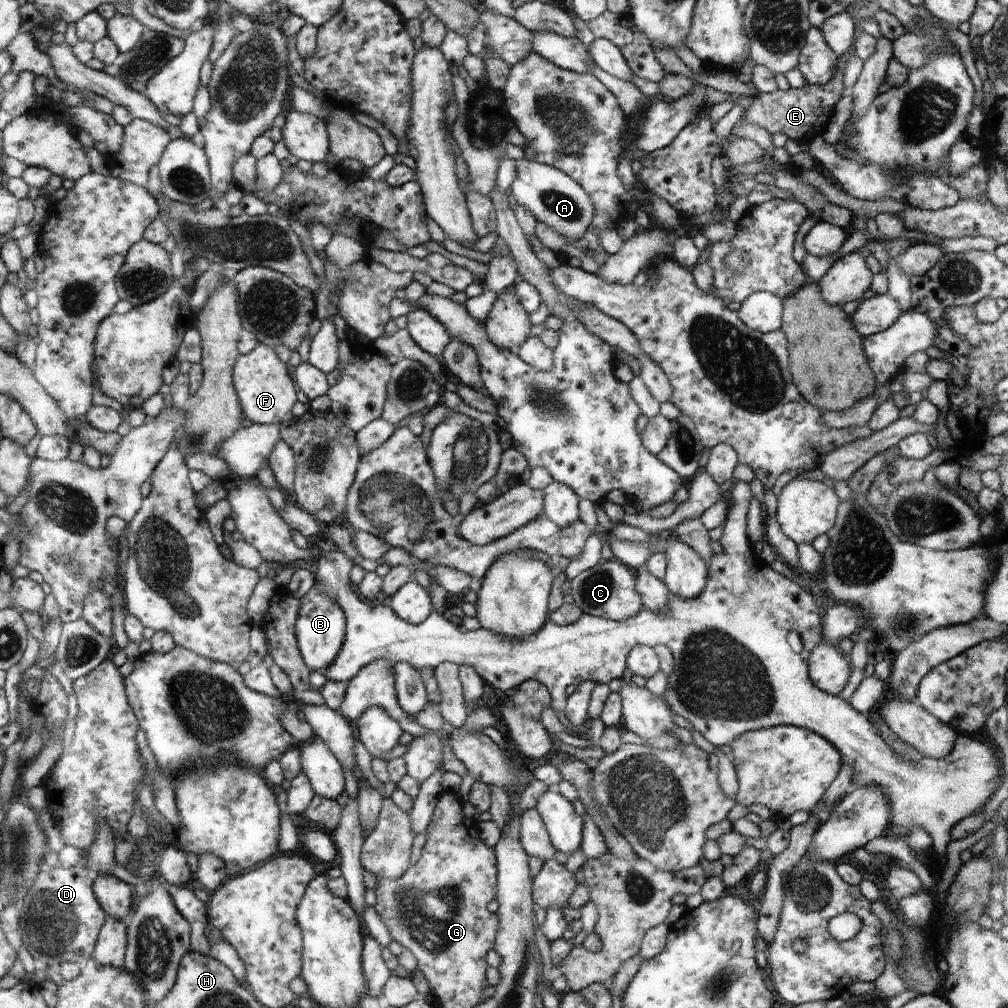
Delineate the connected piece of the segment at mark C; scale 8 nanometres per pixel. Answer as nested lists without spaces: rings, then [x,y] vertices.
[[[615,559],[601,560],[592,568],[580,572],[572,579],[570,594],[573,597],[573,604],[582,610],[582,613],[594,617],[603,617],[612,621],[626,621],[636,617],[643,610],[642,594],[638,592],[638,575],[620,561]]]

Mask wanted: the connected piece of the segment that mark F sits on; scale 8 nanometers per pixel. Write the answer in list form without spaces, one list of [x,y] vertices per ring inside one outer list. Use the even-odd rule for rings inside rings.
[[[259,343],[249,354],[241,355],[235,367],[235,386],[245,415],[250,423],[260,425],[282,424],[290,418],[296,403],[296,390],[288,376],[286,364],[276,360],[272,347]]]

